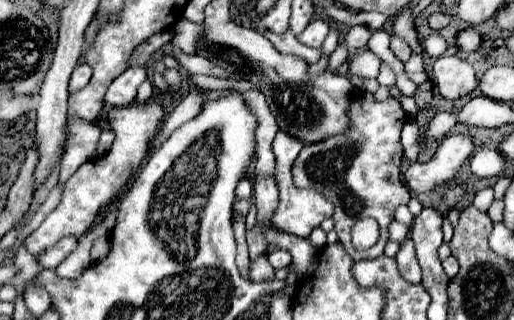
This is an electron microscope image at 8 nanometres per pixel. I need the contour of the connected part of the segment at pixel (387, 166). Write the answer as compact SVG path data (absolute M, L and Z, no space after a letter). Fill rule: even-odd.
M355 98L351 104L349 132L325 142L305 146L293 164L293 182L297 188L311 188L325 194L335 204L335 232L347 254L357 260L373 260L383 254L387 244L387 226L393 220L397 206L411 200L409 190L401 184L401 158L403 148L399 142L401 128L407 120L403 108L395 98L385 102L365 102ZM375 218L379 222L379 240L373 248L359 252L351 244L351 228L357 220Z

